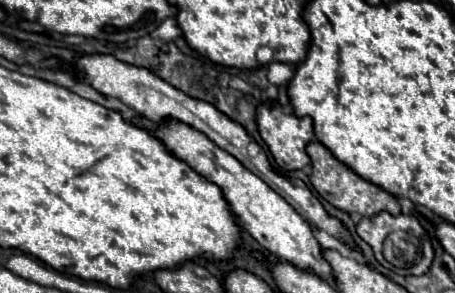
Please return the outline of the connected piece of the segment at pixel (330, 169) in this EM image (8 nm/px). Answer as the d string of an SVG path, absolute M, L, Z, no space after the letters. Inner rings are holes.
M317 140L311 142L307 146L307 154L311 158L311 168L313 168L313 174L311 174L313 188L319 192L319 196L323 196L335 208L345 210L345 212L357 212L361 216L375 216L383 210L387 210L393 216L401 214L401 206L399 206L395 196L391 196L383 188L379 188L373 182L369 182L369 180L361 178L359 174L355 174L349 166L339 162L321 142L317 142Z

